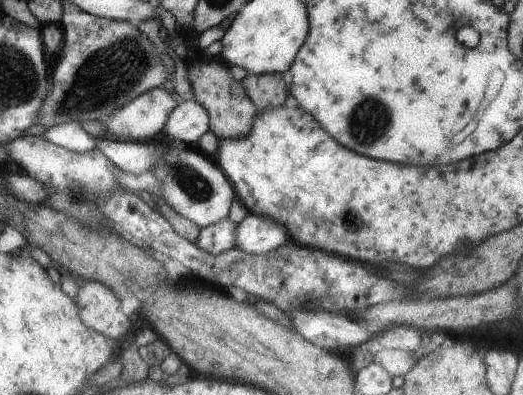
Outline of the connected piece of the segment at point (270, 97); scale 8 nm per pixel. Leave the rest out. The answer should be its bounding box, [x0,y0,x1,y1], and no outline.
[242,73,287,111]

